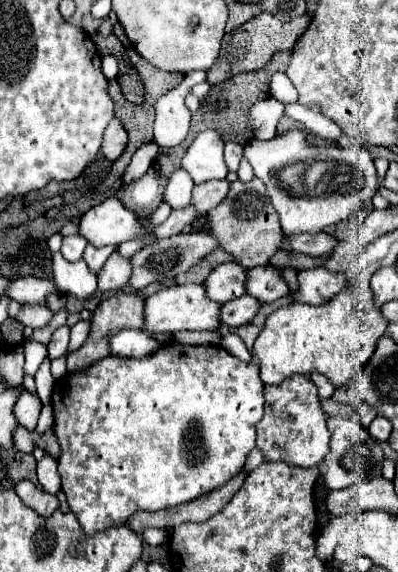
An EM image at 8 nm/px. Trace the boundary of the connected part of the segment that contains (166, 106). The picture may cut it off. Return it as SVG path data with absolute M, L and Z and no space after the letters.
M192 71L184 81L156 101L154 143L158 147L176 147L184 141L190 129L190 111L184 107L184 97L192 85L206 81L206 71Z

